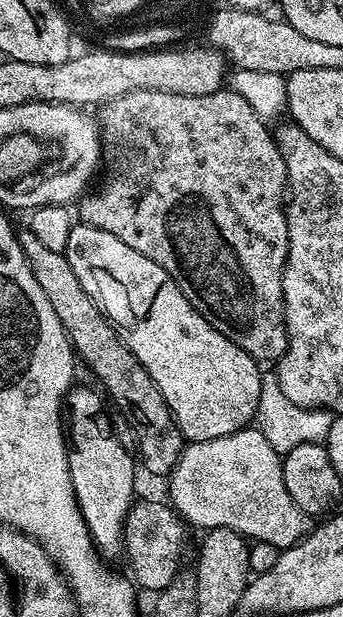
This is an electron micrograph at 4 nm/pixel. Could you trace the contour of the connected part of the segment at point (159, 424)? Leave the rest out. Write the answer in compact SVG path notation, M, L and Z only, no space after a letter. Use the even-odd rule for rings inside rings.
M28 226L18 232L18 241L36 283L40 290L44 290L52 310L56 310L56 318L60 318L77 359L90 367L91 374L103 384L101 387L109 403L126 415L134 428L136 456L141 467L143 464L154 476L169 477L181 458L184 437L170 413L168 402L164 402L164 394L160 394L148 370L140 366L114 325L106 319L106 313L98 307L97 300L84 290L84 286L80 286L80 278L76 278L76 270L72 270L66 253L48 250L48 246L44 246Z

